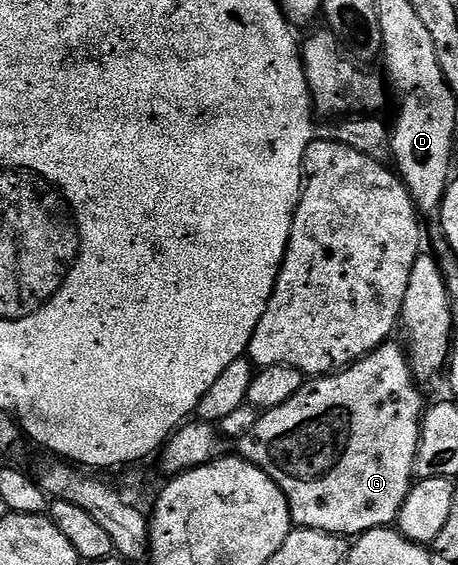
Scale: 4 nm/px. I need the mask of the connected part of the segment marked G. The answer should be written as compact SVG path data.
M395 342L382 344L377 350L373 350L368 356L362 356L357 363L342 368L340 372L333 372L330 376L317 376L308 379L301 386L301 390L297 390L297 394L293 394L293 398L289 398L289 402L285 402L285 406L277 406L273 410L262 413L257 426L253 426L253 430L248 436L237 441L238 455L242 456L244 460L253 462L253 466L265 470L265 474L269 474L269 478L273 482L277 482L277 486L283 491L289 502L291 522L296 528L321 530L338 536L358 538L374 528L394 525L399 519L399 511L405 498L411 492L415 476L415 459L419 449L419 435L423 429L425 411L423 396L419 393L418 387L420 388L420 385L411 373L411 362L407 359L406 351L400 345L398 348Z

